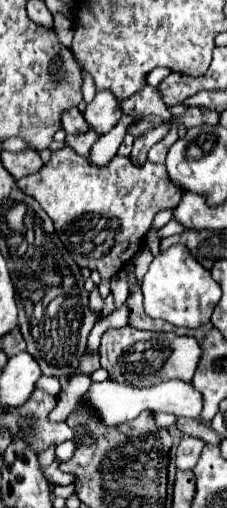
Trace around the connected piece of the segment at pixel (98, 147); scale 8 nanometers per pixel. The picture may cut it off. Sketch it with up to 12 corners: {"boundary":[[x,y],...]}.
{"boundary":[[126,116],[100,136],[90,148],[88,162],[98,168],[110,164],[116,156],[126,126],[134,118]]}

